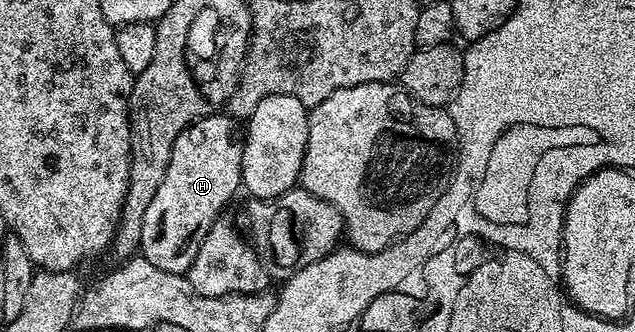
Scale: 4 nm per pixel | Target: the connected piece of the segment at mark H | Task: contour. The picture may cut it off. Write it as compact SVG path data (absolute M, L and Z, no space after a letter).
M223 112L213 113L211 117L199 117L194 124L184 128L178 139L174 139L174 151L166 167L166 176L158 186L154 199L150 199L146 219L142 219L139 252L150 263L154 263L154 267L162 267L162 271L171 273L187 274L190 263L194 263L194 255L198 255L202 239L208 234L217 217L225 212L224 204L235 195L236 189L238 193L241 188L243 150L244 133L241 122Z

